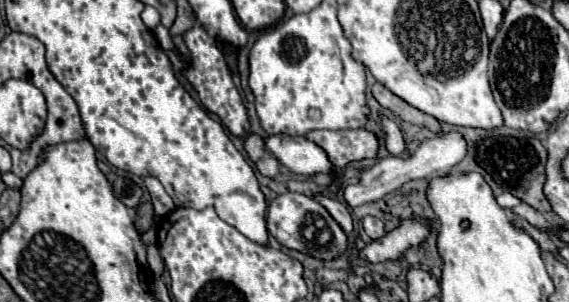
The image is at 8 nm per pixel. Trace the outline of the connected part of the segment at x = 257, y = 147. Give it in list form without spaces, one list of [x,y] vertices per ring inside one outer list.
[[[250,133],[250,135],[244,137],[244,149],[248,151],[248,155],[250,155],[250,159],[252,159],[254,163],[261,159],[266,153],[264,141],[262,141],[258,135],[254,135],[254,133]]]

